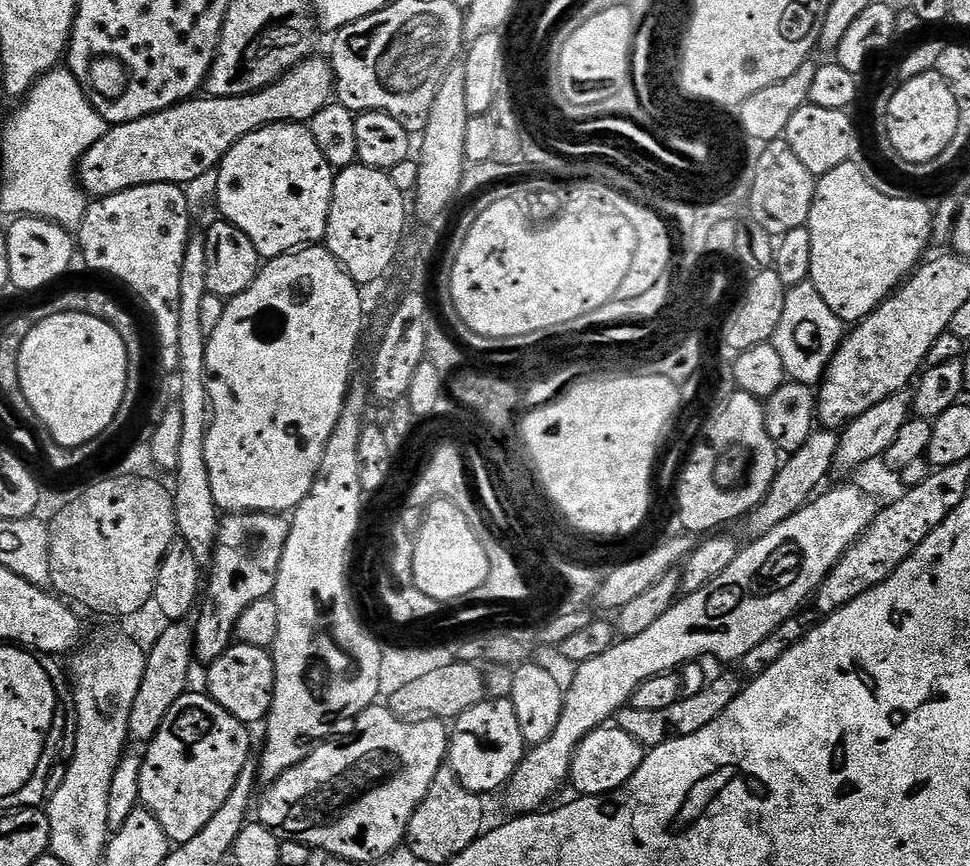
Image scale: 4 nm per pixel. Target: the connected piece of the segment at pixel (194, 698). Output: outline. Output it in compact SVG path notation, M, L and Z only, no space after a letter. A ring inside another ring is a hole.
M189 690L174 702L174 706L170 706L170 714L162 718L158 734L152 736L147 745L148 753L143 753L140 761L140 804L158 818L158 826L166 830L173 845L190 842L190 838L194 838L194 834L198 834L198 830L218 814L218 806L230 798L230 790L234 790L234 782L238 774L242 774L242 766L246 766L253 755L249 725L222 710L211 696L200 692Z

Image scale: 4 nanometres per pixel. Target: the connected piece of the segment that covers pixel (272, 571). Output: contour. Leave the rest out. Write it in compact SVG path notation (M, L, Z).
M233 512L221 519L216 532L216 548L206 572L206 591L198 608L200 617L194 620L194 656L197 661L213 664L233 643L242 610L253 602L271 597L276 588L278 566L282 562L289 527L289 521L274 512Z

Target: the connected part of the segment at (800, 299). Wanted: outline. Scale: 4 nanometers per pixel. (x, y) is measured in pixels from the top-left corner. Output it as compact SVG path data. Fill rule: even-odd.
M811 282L795 284L784 293L784 309L782 322L778 322L778 330L772 335L771 343L778 350L782 358L787 379L797 384L809 386L819 385L824 379L824 371L832 361L832 356L840 347L840 341L846 335L844 321L822 302L822 294Z

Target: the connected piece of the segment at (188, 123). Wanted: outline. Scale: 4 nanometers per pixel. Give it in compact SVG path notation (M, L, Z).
M319 54L296 64L282 78L254 94L242 94L238 98L218 98L205 95L204 100L193 98L182 103L138 118L134 122L113 124L90 150L81 158L78 165L78 183L92 198L113 196L122 190L130 190L143 184L179 184L193 182L205 172L215 169L224 155L246 134L271 124L304 124L318 114L327 104L333 103L336 75L332 73L331 63Z

